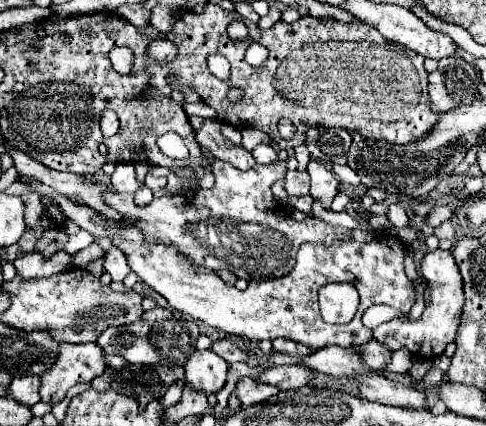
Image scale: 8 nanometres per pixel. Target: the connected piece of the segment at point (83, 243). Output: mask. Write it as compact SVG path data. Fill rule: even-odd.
M71 235L67 241L67 245L65 245L65 251L69 253L69 255L73 255L73 253L77 253L79 249L83 249L83 247L87 247L87 245L91 245L93 243L93 236L74 236Z

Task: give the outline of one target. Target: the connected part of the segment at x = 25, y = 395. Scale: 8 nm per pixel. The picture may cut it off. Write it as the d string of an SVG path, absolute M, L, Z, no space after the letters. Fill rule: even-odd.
M19 375L19 377L13 377L9 391L11 391L15 401L19 401L23 405L35 405L37 401L41 401L39 385L41 385L41 377Z

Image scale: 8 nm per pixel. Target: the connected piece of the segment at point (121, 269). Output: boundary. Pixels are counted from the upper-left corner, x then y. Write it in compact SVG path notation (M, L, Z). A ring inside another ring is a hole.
M113 247L111 251L105 253L103 267L105 267L105 271L111 275L113 281L123 281L125 275L131 271L129 265L127 265L127 257L125 257L123 251L117 249L117 247Z

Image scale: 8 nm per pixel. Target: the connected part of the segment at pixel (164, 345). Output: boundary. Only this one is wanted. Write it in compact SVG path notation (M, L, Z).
M155 307L145 311L137 323L123 327L107 327L97 343L109 355L121 355L135 365L185 365L187 359L195 353L195 341L199 337L199 327L193 317L175 313L175 309Z

